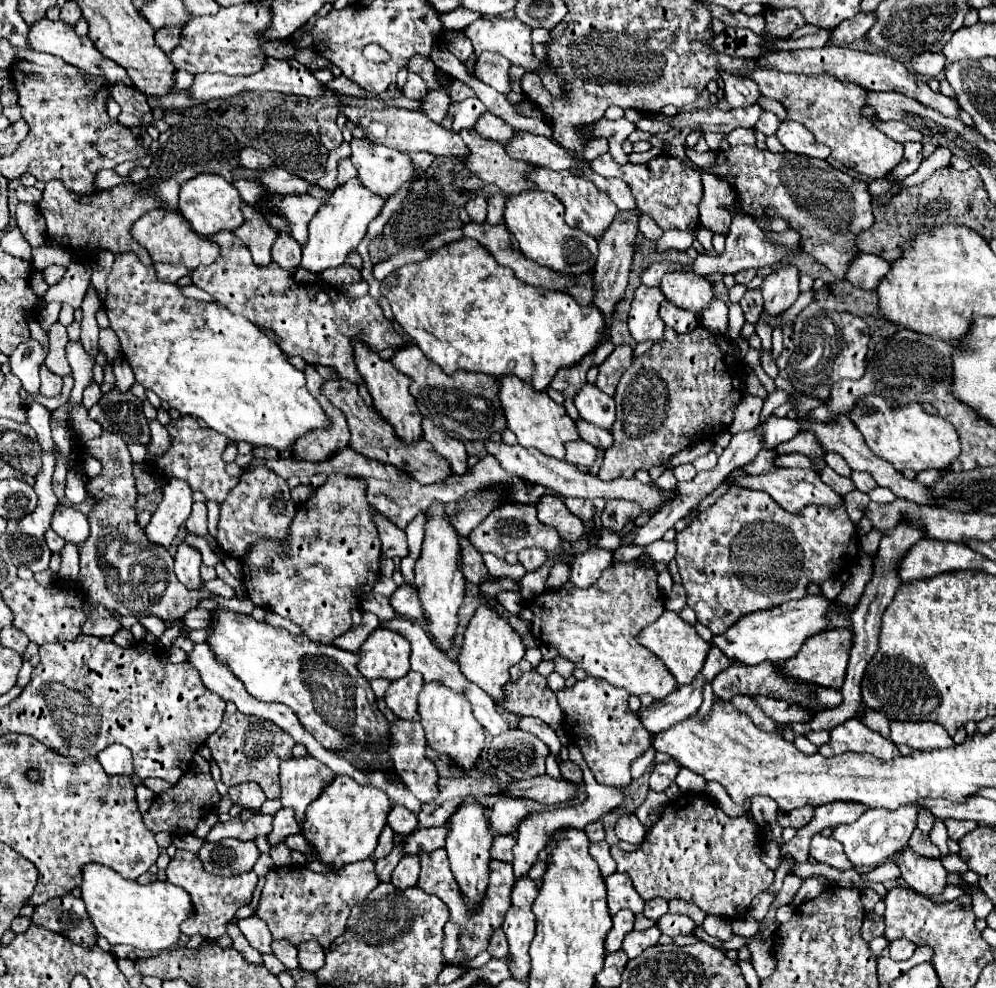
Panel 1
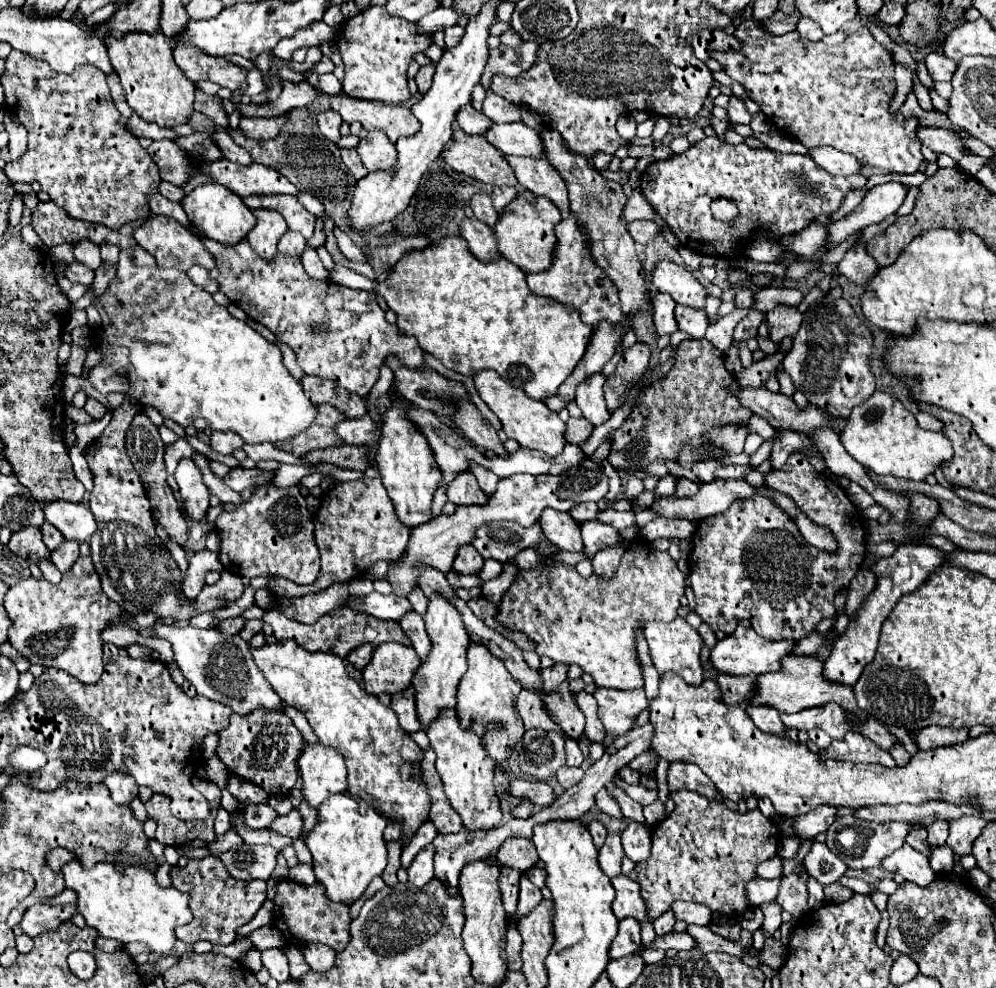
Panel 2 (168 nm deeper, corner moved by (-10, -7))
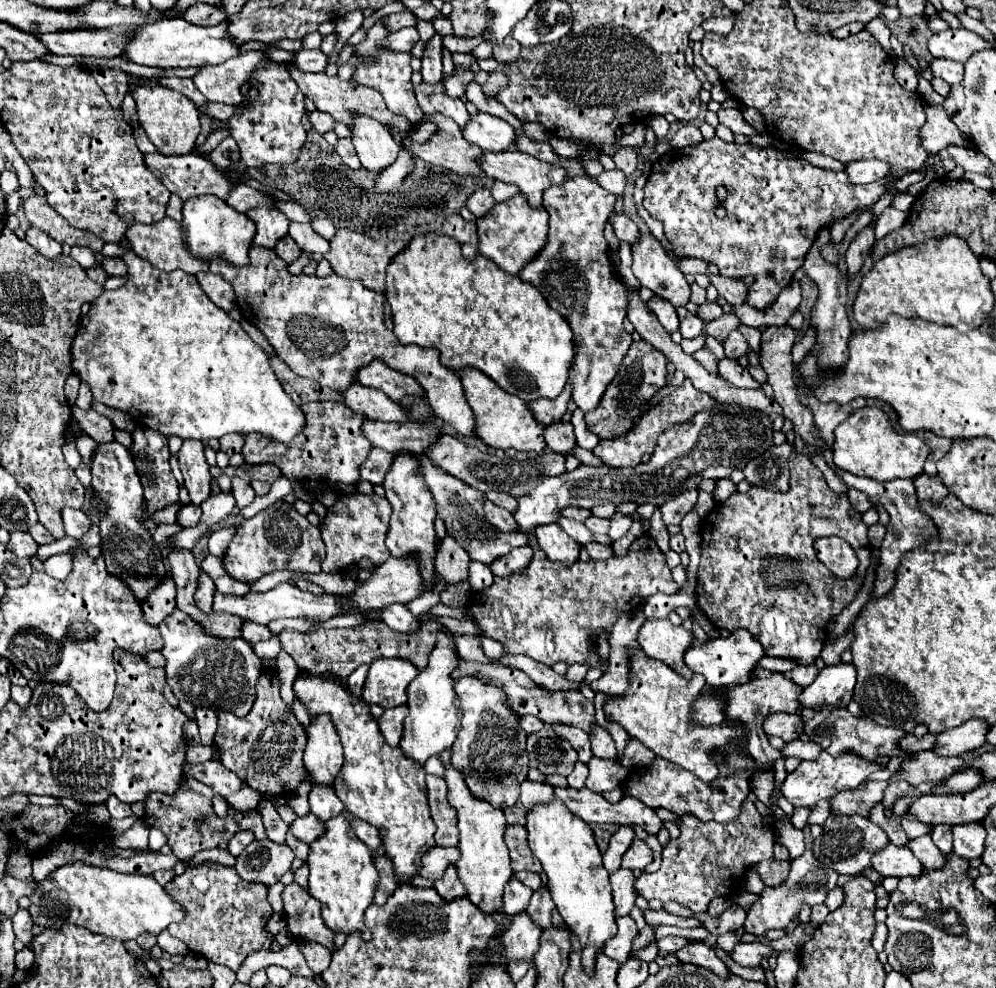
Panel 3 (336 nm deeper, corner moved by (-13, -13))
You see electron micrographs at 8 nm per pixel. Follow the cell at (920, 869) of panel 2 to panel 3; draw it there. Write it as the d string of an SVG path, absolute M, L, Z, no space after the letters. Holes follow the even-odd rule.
M887 845L871 857L871 867L883 877L919 877L921 861L911 853L909 847Z

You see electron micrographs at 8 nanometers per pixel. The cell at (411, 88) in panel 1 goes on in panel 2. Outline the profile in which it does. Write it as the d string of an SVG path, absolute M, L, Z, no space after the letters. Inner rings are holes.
M426 65L426 67L420 67L418 75L414 77L416 79L416 85L418 85L418 93L428 93L428 85L432 85L432 73L434 73L434 65Z

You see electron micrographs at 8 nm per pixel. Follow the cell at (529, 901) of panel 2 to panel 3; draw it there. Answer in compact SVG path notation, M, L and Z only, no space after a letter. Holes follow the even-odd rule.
M519 913L513 917L509 929L501 935L501 955L491 955L491 963L511 963L511 961L527 961L533 963L533 955L539 951L539 935L541 929L527 917L527 913Z

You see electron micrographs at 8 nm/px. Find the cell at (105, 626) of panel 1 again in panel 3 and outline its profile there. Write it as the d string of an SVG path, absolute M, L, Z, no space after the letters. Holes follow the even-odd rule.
M173 609L159 625L165 647L167 685L179 701L189 701L195 707L209 707L215 711L231 711L243 717L251 711L255 701L255 683L261 675L261 661L251 645L243 639L217 639L207 635L183 611Z

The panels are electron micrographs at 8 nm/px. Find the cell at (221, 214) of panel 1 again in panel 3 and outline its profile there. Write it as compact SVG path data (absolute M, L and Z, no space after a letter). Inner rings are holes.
M203 195L203 199L189 199L183 205L183 235L187 249L191 255L203 261L213 261L213 259L225 259L233 265L247 265L249 263L249 247L255 237L255 223L247 219L245 213L233 211L223 199L213 197L213 195Z

